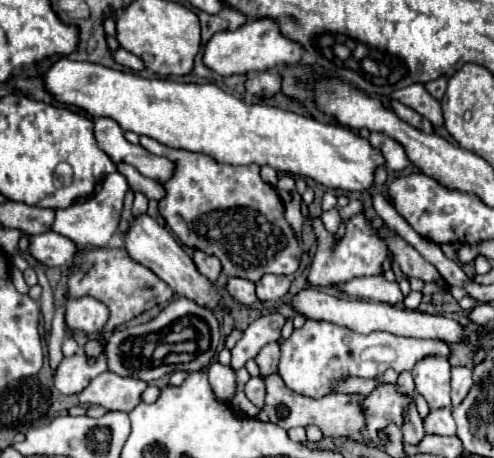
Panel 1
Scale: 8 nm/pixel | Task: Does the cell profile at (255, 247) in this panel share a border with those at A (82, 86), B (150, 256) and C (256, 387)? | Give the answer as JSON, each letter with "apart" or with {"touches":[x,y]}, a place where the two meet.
{"A":{"touches":[199,152]},"B":{"touches":[175,237]},"C":"apart"}

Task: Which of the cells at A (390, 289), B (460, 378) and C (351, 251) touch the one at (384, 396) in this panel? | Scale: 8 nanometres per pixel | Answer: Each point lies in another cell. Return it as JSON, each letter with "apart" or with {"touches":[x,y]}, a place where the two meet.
{"A":"apart","B":"apart","C":"apart"}

